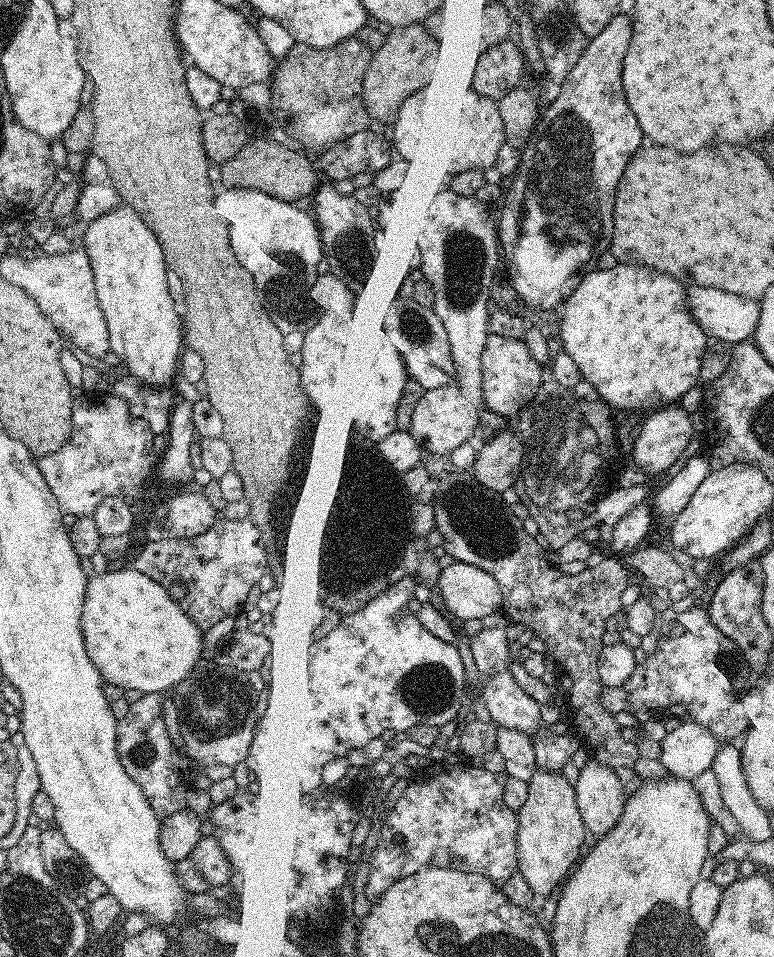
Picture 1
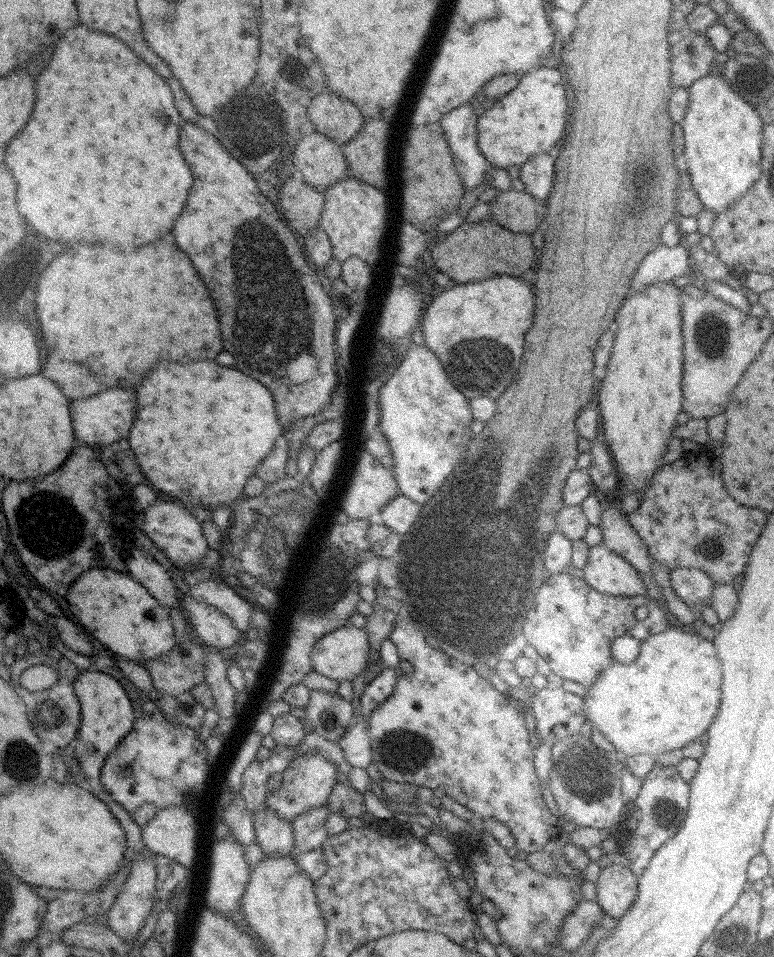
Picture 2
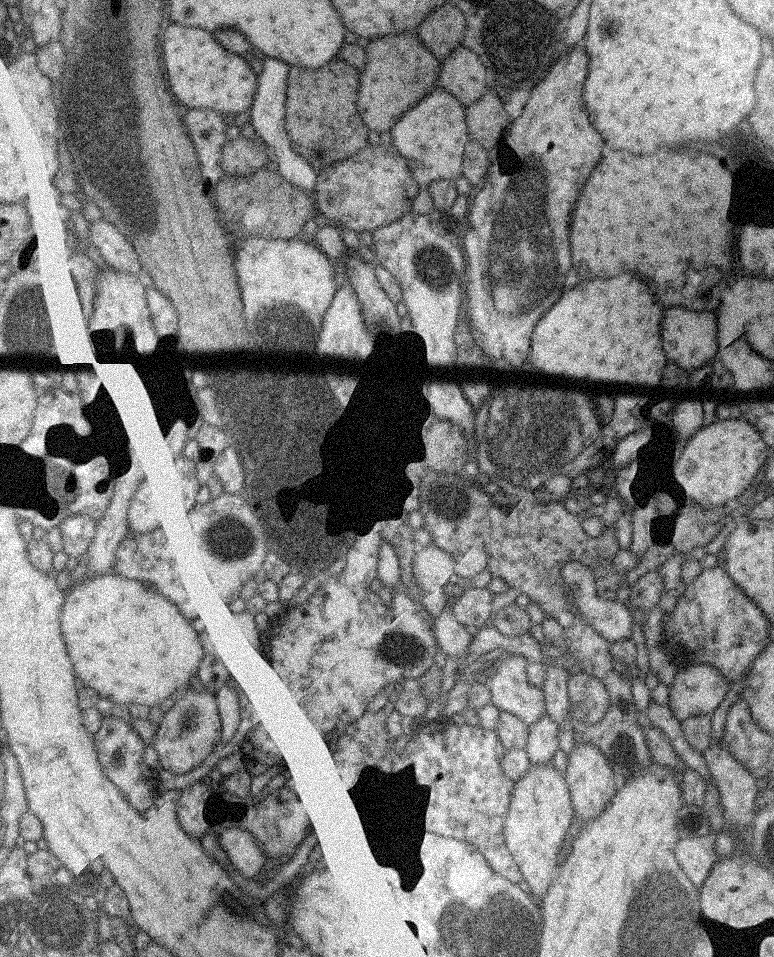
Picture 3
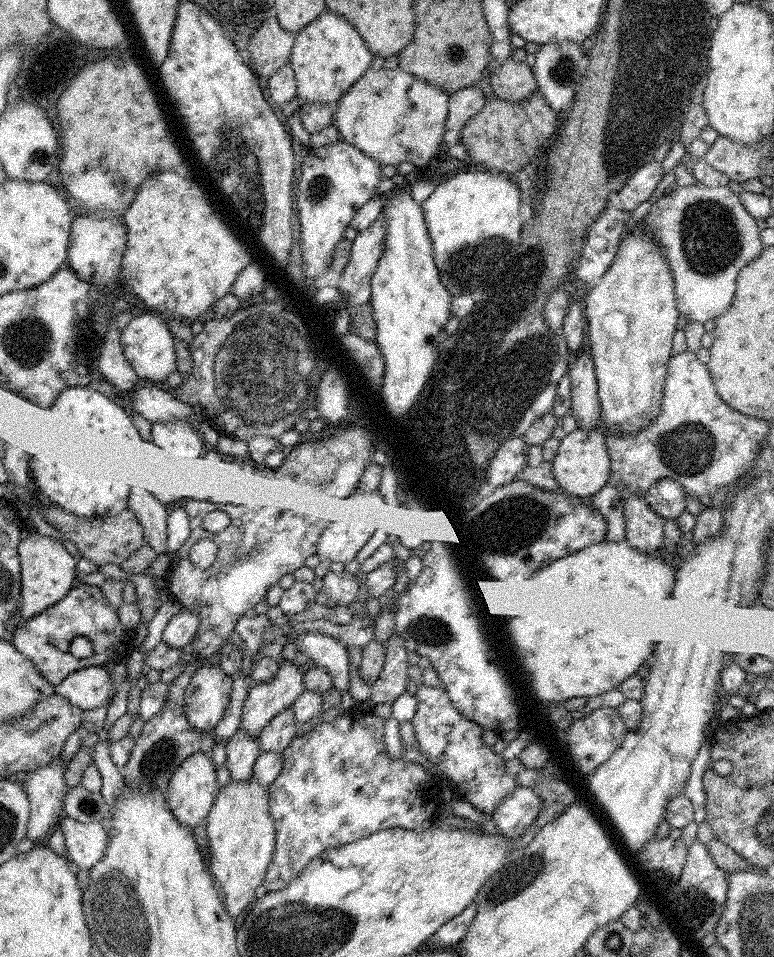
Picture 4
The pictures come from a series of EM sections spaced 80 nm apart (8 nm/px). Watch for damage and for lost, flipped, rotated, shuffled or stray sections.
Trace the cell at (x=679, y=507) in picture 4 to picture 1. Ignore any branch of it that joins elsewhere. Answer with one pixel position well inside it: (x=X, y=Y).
(x=113, y=518)

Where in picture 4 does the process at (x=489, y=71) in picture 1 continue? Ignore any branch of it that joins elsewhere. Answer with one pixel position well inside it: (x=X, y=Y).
(x=298, y=4)

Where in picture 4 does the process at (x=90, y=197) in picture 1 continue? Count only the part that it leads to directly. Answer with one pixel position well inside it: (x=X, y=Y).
(x=638, y=188)

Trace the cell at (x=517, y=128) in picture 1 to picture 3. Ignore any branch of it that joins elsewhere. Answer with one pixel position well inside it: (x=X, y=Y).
(x=488, y=121)

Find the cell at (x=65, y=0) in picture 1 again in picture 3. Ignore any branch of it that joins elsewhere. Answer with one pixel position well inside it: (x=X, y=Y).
(x=38, y=10)

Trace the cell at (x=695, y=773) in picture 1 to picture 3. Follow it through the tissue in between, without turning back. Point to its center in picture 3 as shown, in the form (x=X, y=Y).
(x=695, y=690)

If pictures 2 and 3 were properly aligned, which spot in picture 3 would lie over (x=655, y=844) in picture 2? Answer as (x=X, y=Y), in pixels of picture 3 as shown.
(x=128, y=795)

